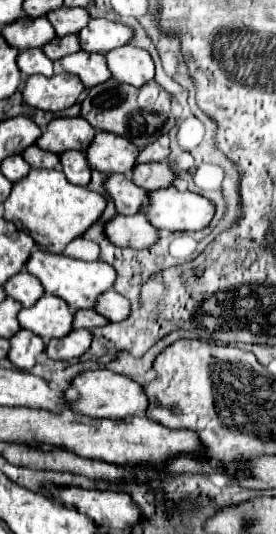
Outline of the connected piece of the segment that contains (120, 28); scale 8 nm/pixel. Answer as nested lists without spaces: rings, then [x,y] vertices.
[[[90,18],[88,26],[78,32],[78,40],[82,50],[86,52],[100,52],[106,54],[118,46],[124,46],[134,36],[132,28],[124,24],[110,22],[106,18]]]

